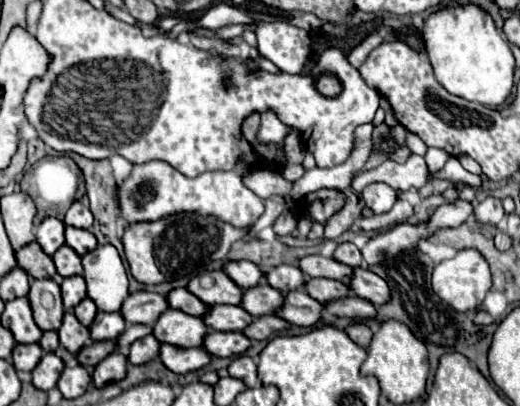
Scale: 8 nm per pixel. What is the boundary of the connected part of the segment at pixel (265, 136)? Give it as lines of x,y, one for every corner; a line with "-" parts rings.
267,111
267,113
261,113
261,129
259,129
259,141
261,143
277,143
277,145
283,145
283,137
287,135
289,127
283,125
275,113

